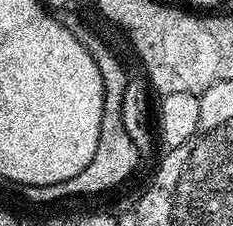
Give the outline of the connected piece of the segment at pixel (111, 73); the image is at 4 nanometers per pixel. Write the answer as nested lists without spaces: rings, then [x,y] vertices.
[[[85,38],[84,48],[91,53],[97,64],[97,72],[101,72],[103,85],[103,111],[101,112],[101,136],[97,140],[97,152],[93,152],[93,160],[85,164],[85,168],[77,176],[65,180],[61,184],[53,184],[55,190],[35,190],[35,204],[55,202],[62,198],[75,198],[78,194],[103,194],[114,186],[119,186],[135,170],[135,165],[141,162],[136,144],[129,138],[122,120],[123,74],[115,59],[107,54],[107,50],[93,38]]]

